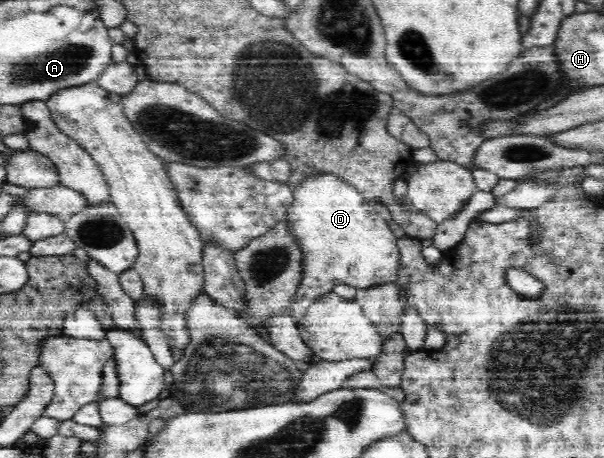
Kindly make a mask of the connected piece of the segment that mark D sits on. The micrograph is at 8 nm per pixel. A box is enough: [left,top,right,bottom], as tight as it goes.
[286,174,400,320]

